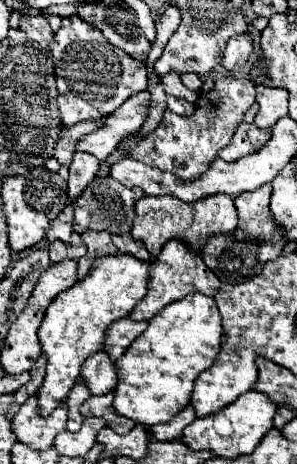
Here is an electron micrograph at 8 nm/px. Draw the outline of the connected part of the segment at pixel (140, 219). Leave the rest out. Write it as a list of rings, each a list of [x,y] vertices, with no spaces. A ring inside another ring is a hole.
[[[228,194],[206,196],[206,198],[190,202],[190,204],[184,204],[174,196],[158,196],[158,198],[144,196],[142,200],[136,202],[134,210],[136,210],[136,220],[134,220],[130,236],[134,240],[142,242],[152,258],[156,258],[158,252],[162,250],[162,246],[174,238],[184,240],[188,244],[188,248],[198,254],[210,236],[234,232],[236,220],[238,220],[234,200]]]

